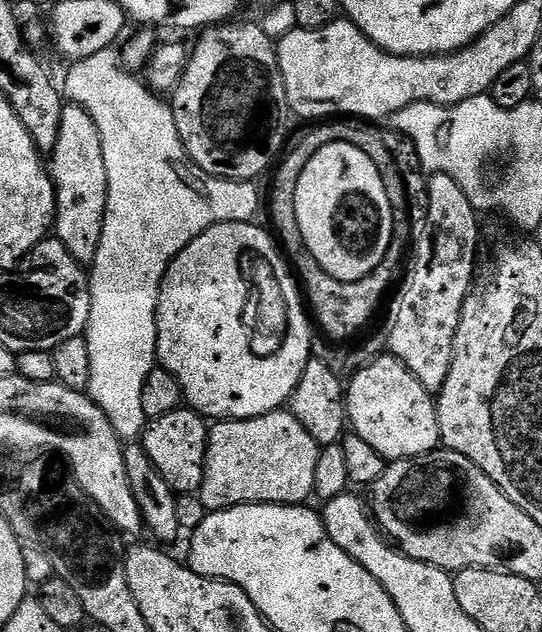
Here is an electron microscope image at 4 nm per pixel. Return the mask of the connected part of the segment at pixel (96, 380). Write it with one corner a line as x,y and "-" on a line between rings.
109,48
102,52
94,52
94,56
81,62
71,63
67,68
69,69
68,75
65,76
64,82
62,81
63,97
71,105
86,108
86,112
90,112
90,120
94,120
94,124
98,124
98,136
102,136
102,156
106,160
106,180
108,181
106,220
102,224
102,240
98,244
98,252
94,256
94,260
90,263
90,320
86,331
90,350
90,384
86,393
98,408
102,408
102,412
106,412
110,424
116,429
116,434
120,439
136,440
143,435
146,425
146,419
142,412
142,384
146,384
146,376
150,376
150,372
157,369
158,366
156,360
156,309
158,308
160,285
168,274
170,264
178,256
178,252
182,252
182,248
186,248
186,244
190,244
198,236
202,236
202,232
206,232
212,226
227,222
253,221
257,217
255,214
260,210
260,202
262,206
262,194
256,191
258,188
256,182
235,182
225,178
215,178
202,172
202,168
193,164
192,157
188,155
178,136
178,124
174,124
174,112
171,105
165,99
163,102
160,99
163,97
153,93
141,79
140,83
136,79
137,75
122,65
122,54
119,49

